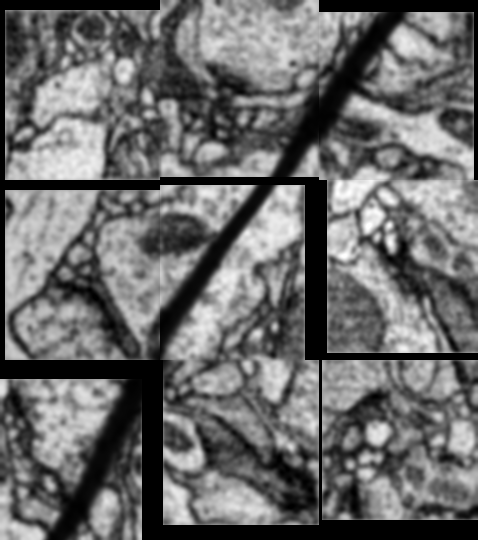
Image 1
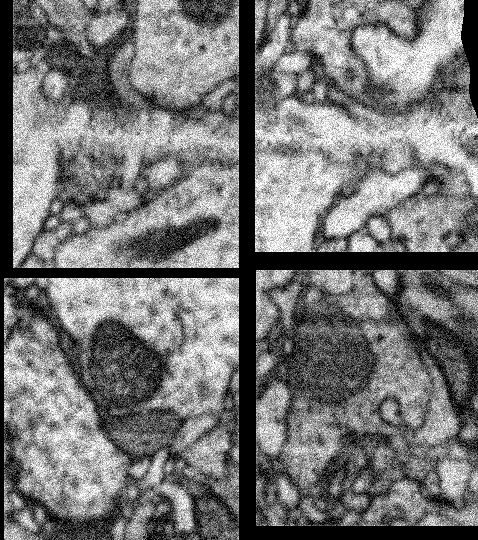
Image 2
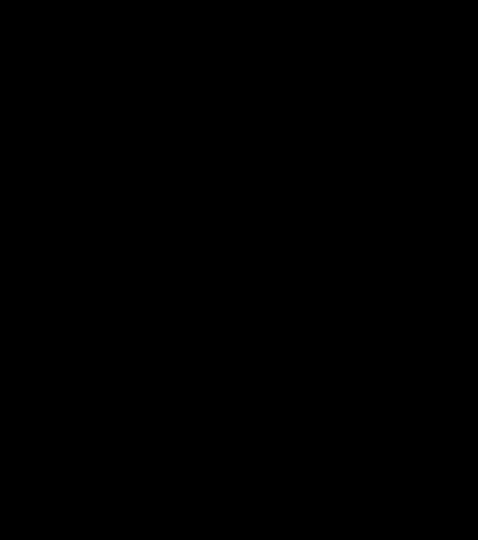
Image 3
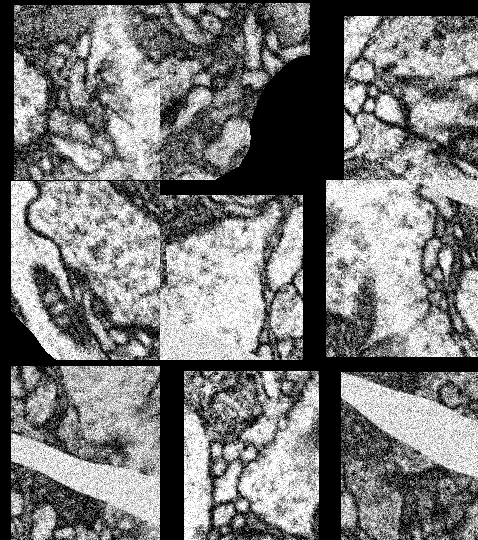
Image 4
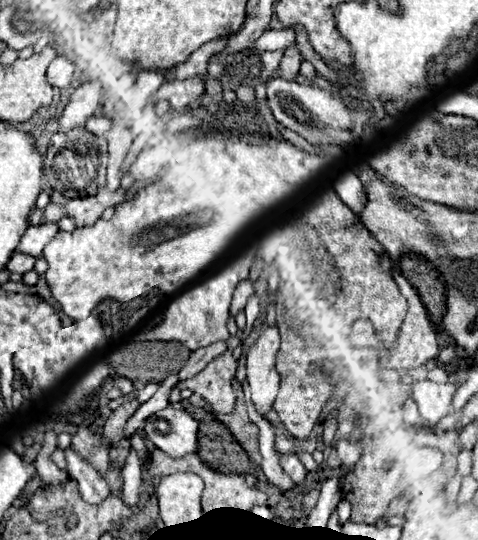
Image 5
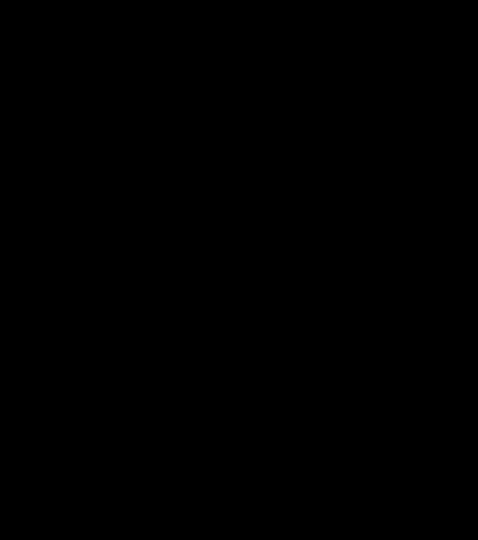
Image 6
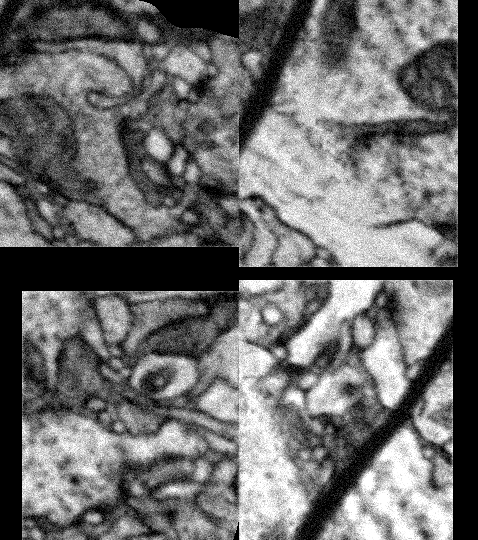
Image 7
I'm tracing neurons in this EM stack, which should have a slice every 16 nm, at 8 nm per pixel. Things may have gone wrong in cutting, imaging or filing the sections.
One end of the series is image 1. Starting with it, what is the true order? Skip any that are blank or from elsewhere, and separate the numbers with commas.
1, 7, 2, 4, 5

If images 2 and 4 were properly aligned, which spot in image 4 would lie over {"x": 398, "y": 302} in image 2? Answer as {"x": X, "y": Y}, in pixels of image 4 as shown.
{"x": 409, "y": 124}

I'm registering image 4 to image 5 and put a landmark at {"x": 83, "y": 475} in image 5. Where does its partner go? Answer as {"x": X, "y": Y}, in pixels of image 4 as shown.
{"x": 73, "y": 151}

